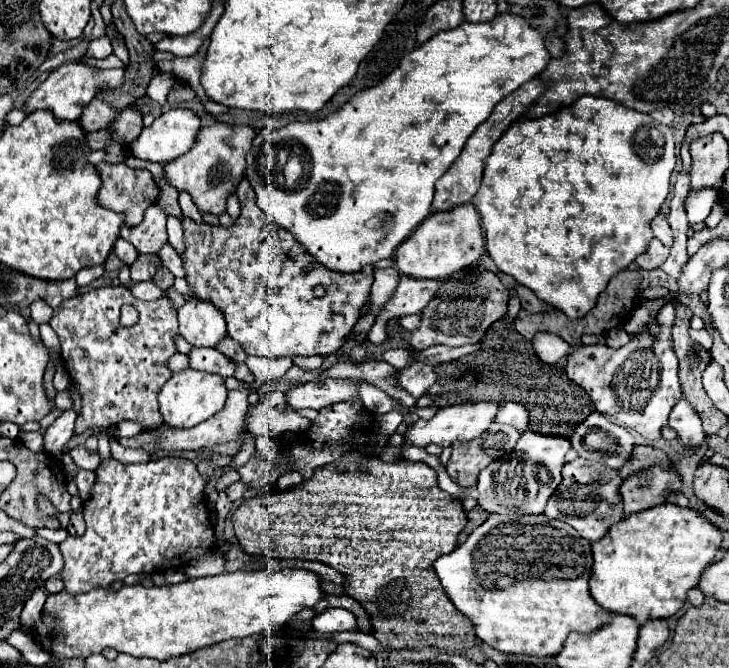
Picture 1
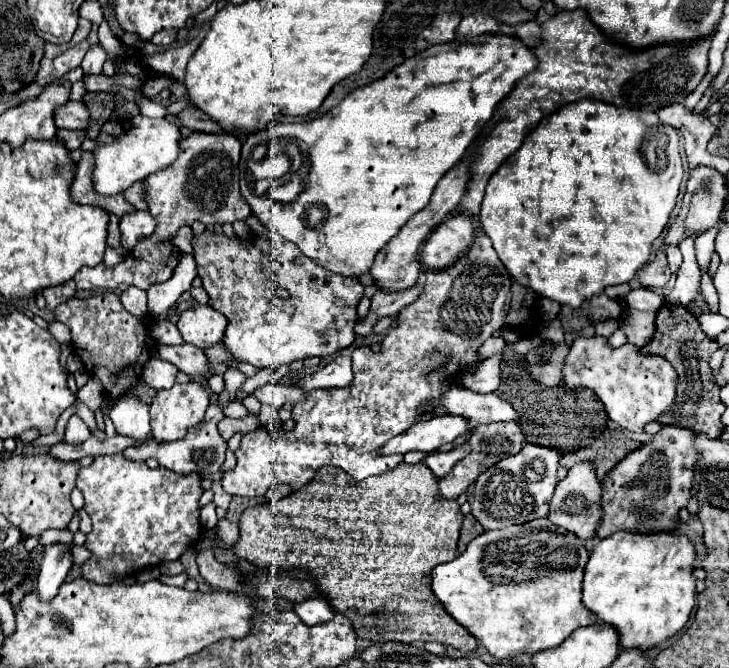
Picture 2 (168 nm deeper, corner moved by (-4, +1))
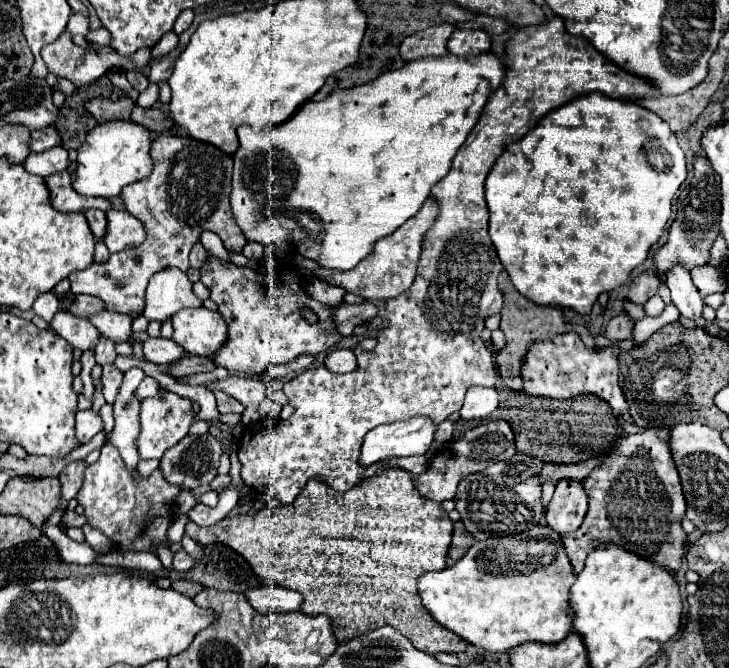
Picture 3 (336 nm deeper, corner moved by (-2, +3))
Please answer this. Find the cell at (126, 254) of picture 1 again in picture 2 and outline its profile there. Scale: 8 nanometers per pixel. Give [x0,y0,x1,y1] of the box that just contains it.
[107,215,121,249]

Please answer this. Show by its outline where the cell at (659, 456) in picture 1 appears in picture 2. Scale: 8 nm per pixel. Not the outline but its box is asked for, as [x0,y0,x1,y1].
[561,431,639,479]

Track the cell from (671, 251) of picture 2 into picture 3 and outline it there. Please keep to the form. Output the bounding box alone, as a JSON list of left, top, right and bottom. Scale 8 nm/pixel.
[667,265,703,319]

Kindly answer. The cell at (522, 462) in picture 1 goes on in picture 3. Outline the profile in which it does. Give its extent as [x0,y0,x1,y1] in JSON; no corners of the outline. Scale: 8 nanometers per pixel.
[455,453,543,541]

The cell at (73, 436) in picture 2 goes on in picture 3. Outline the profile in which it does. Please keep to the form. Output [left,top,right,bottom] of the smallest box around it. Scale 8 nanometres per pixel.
[75,411,103,443]

